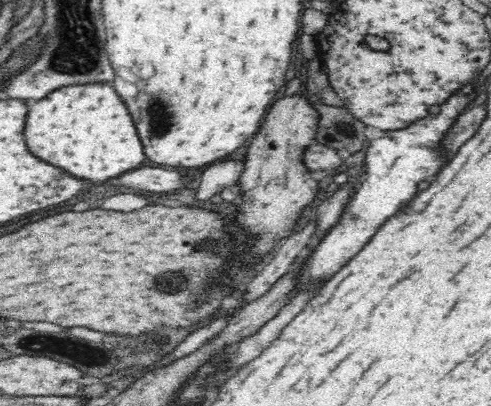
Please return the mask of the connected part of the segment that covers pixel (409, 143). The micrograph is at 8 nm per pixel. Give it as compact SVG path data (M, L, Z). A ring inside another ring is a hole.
M467 84L458 93L453 93L440 107L436 107L432 113L423 120L415 121L406 129L385 131L384 136L370 140L366 148L365 170L361 172L361 180L351 200L343 213L343 220L321 240L321 244L313 250L311 258L307 260L307 266L303 274L298 276L297 288L309 286L315 280L331 278L335 272L339 272L349 258L353 258L375 234L375 230L393 216L403 204L407 204L413 194L417 194L417 184L427 180L429 176L435 176L443 164L447 164L439 156L439 138L447 132L447 128L453 126L461 110L475 98L475 90L471 84Z

